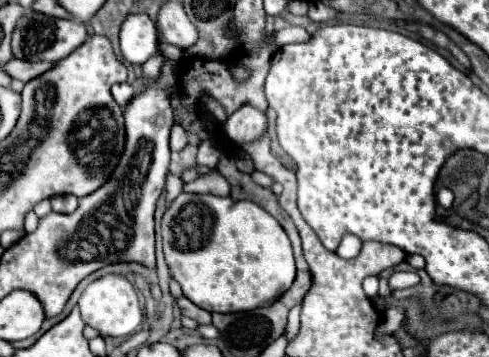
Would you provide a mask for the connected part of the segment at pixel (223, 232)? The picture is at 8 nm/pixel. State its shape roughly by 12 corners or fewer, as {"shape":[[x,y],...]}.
{"shape":[[181,192],[161,220],[207,312],[273,304],[295,280],[255,202]]}

